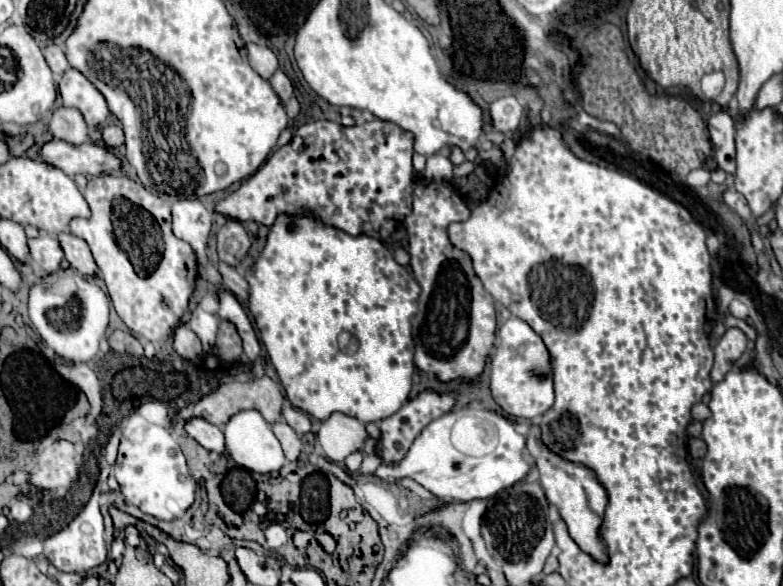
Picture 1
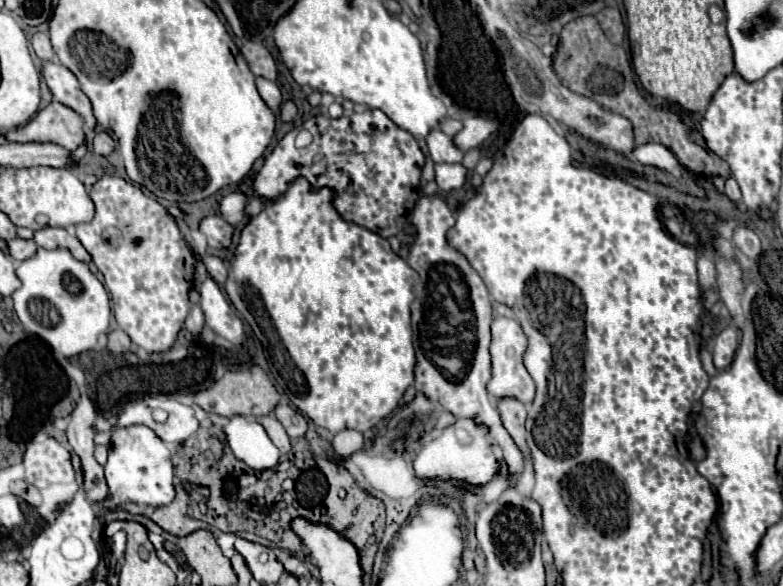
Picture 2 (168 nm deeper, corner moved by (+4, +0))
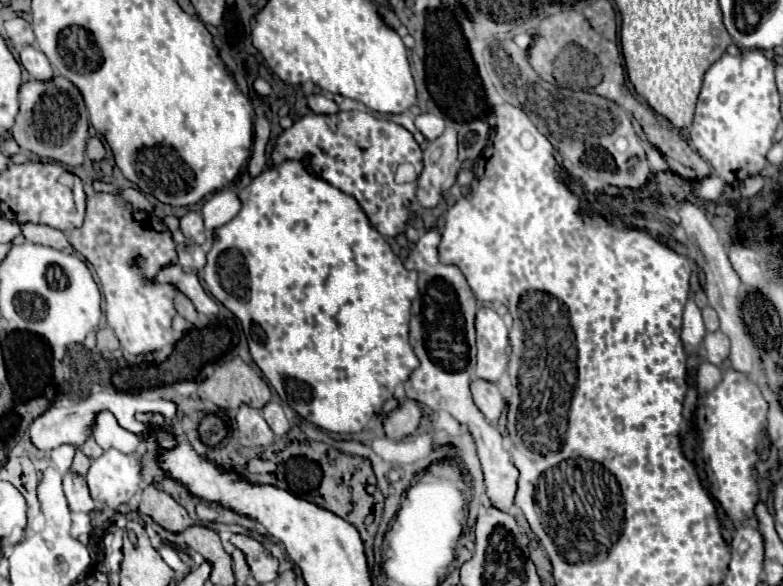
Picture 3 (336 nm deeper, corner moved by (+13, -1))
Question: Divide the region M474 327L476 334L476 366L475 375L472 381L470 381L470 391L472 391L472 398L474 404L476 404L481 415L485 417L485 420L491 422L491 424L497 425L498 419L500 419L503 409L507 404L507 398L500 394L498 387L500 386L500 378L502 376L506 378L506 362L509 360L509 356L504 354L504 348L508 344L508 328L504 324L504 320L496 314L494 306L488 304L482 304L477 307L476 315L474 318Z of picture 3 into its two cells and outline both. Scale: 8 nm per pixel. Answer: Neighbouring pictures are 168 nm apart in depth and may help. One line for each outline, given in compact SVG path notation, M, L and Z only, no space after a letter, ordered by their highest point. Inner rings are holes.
M488 304L477 307L474 327L477 348L474 377L500 384L500 378L506 378L506 362L509 360L509 356L504 354L508 328L496 314L494 306Z
M474 377L470 381L470 391L472 391L472 398L474 404L476 404L481 415L485 417L485 420L491 422L491 424L497 425L498 419L500 419L503 409L507 404L507 398L500 394L498 387L500 384L487 382L487 380L481 380L478 377Z

